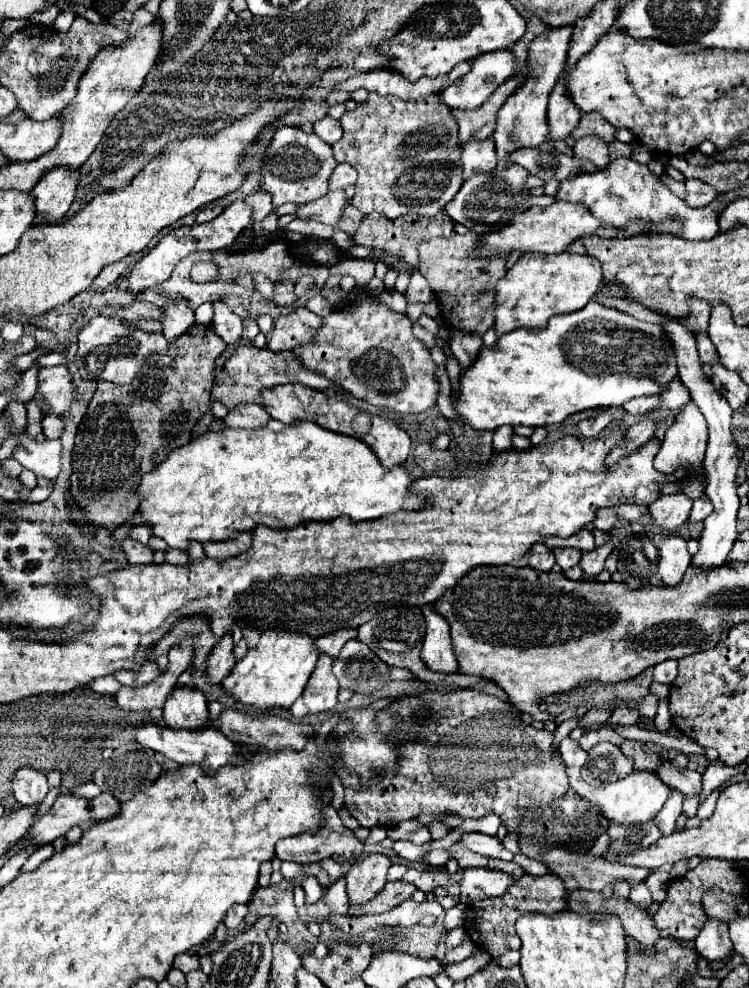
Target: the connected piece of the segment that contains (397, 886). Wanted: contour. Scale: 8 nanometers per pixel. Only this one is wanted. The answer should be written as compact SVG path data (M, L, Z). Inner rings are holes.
M386 882L386 886L382 888L382 892L378 892L370 902L358 906L358 908L350 908L350 912L362 912L362 914L382 914L388 912L396 906L400 906L400 902L404 902L406 898L410 898L414 894L416 886L412 884L404 884L404 882Z

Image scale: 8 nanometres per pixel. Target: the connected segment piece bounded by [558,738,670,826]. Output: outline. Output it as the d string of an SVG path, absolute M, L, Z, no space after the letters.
M564 738L558 748L560 748L560 754L568 766L568 778L570 778L570 786L574 788L574 792L584 796L594 806L598 806L600 812L604 814L604 818L608 818L610 822L624 824L624 826L636 826L636 824L650 822L656 818L656 814L660 812L660 808L664 806L664 802L670 796L668 786L652 772L632 772L630 776L626 776L618 782L604 784L602 788L592 788L580 778L580 764L582 764L582 756L584 756L584 750L580 748L580 744L572 738Z

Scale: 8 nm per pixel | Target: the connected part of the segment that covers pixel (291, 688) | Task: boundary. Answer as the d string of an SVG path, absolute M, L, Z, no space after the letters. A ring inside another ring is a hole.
M266 630L254 650L248 650L246 658L236 662L230 676L224 678L224 692L246 706L254 706L260 712L272 708L290 708L292 702L302 694L314 666L318 660L318 650L310 636L298 636L290 632Z

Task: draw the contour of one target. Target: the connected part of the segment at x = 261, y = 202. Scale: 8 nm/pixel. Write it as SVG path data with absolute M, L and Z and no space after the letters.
M256 192L256 194L250 194L250 196L246 196L244 198L246 202L248 202L248 206L252 208L252 220L256 222L256 220L260 220L260 218L264 218L264 216L268 216L272 210L274 210L274 206L272 206L272 196L268 196L266 192Z

